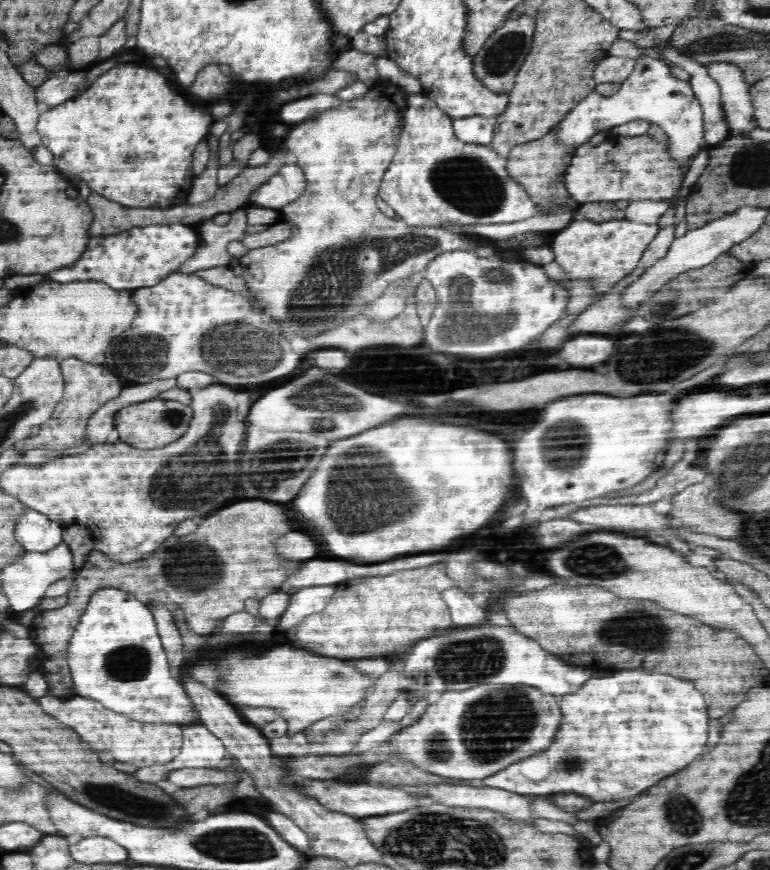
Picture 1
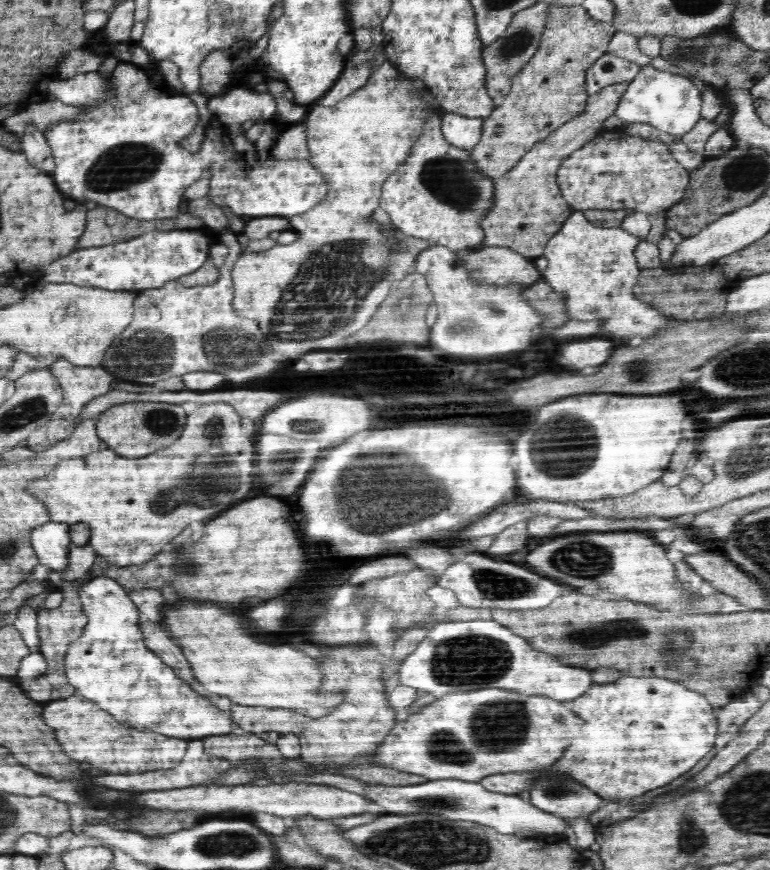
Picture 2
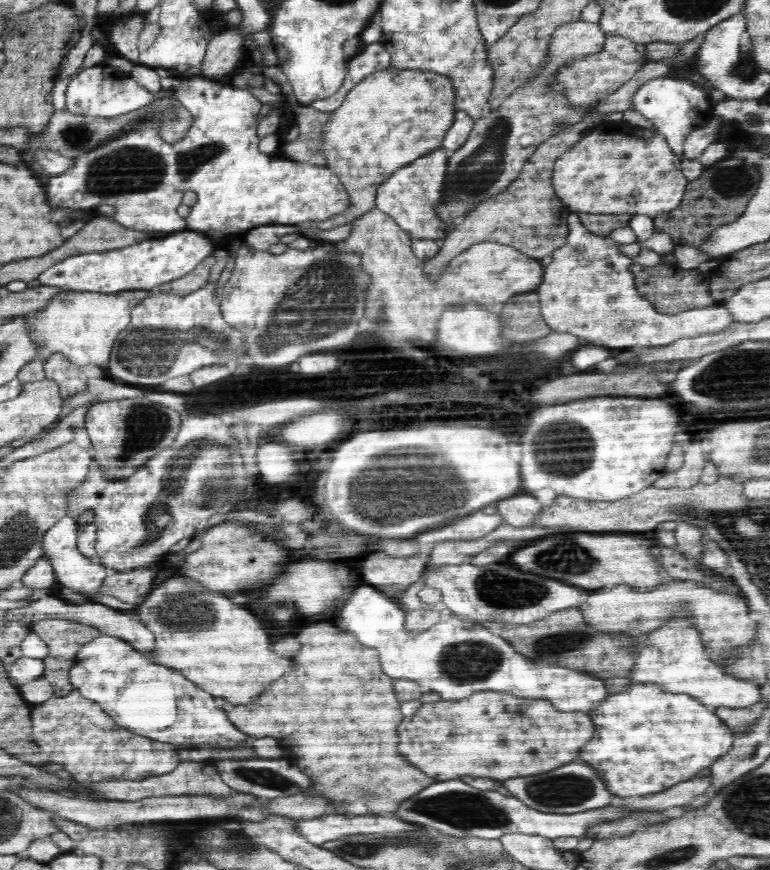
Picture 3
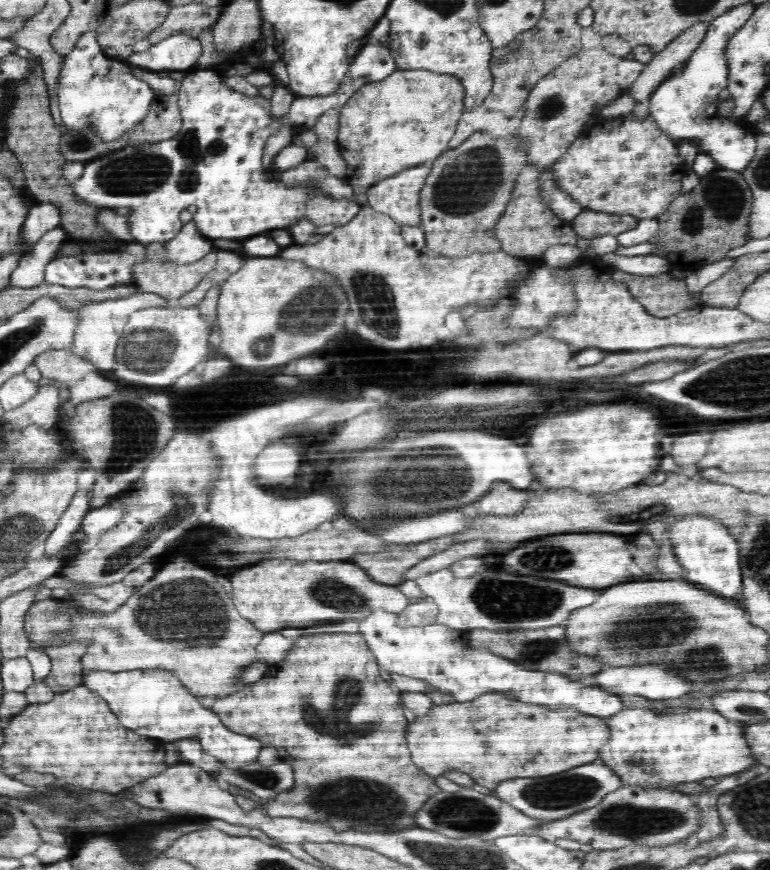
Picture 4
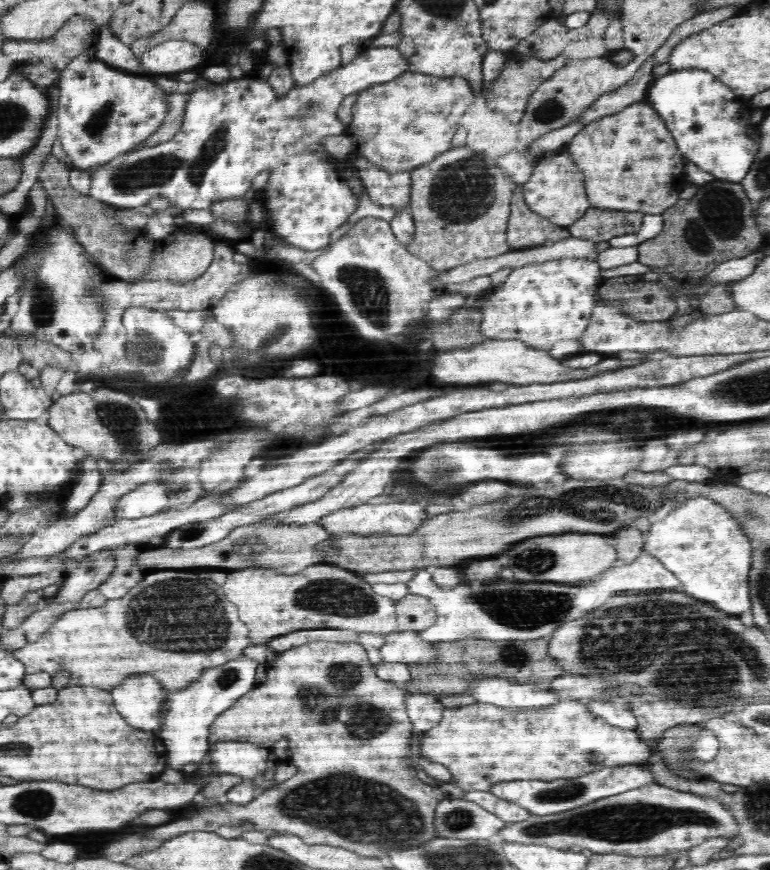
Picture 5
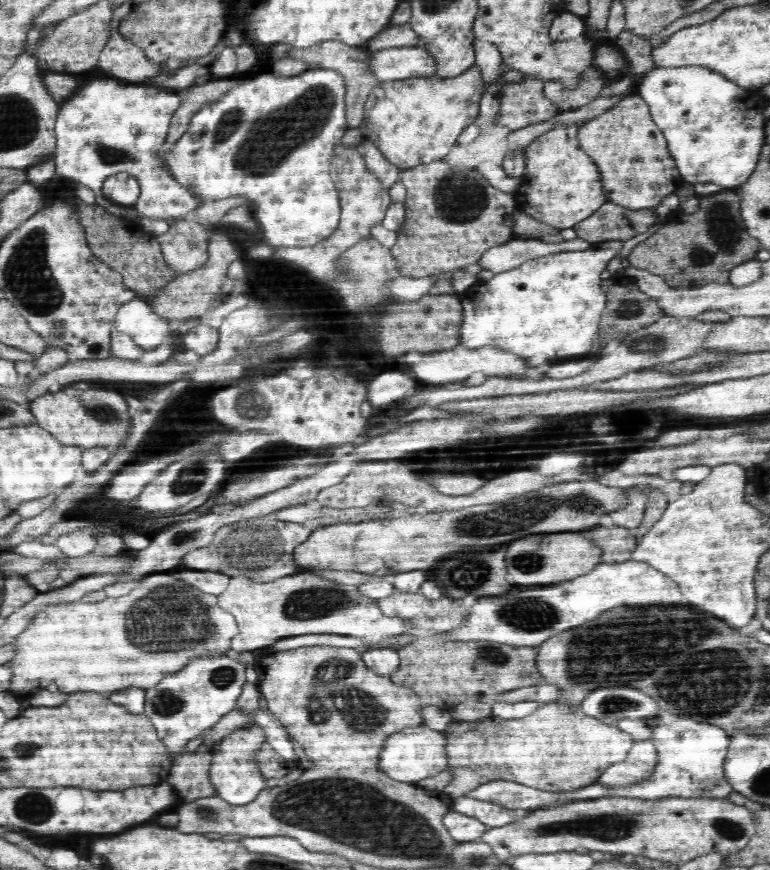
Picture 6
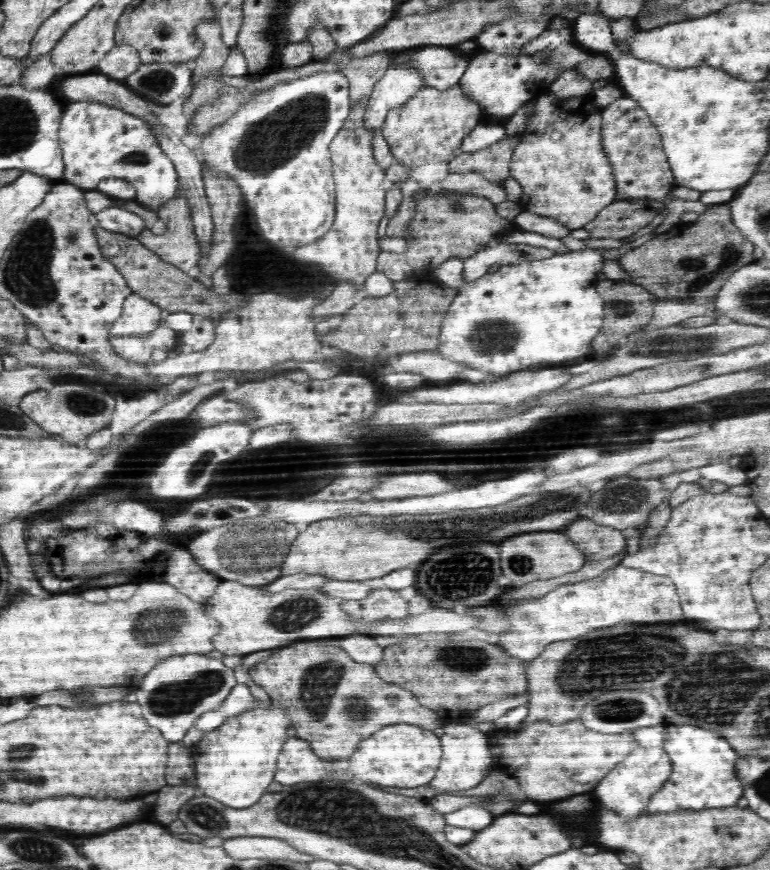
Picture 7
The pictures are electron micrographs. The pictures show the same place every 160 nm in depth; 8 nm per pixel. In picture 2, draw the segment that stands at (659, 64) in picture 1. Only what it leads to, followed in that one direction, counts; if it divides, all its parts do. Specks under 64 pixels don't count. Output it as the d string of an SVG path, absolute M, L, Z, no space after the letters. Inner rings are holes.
M652 65L641 67L640 72L628 83L626 93L620 98L614 114L626 123L643 122L651 124L662 133L680 138L701 118L702 89L697 81L684 75L660 71Z

